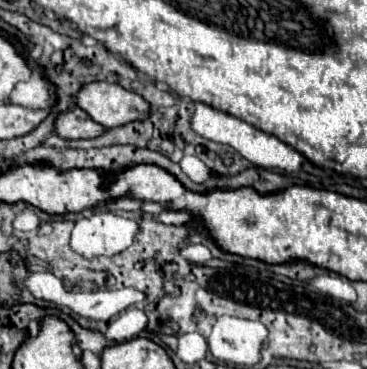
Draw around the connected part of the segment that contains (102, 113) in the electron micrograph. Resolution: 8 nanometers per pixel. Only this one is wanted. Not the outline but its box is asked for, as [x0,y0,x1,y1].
[74,84,148,128]

